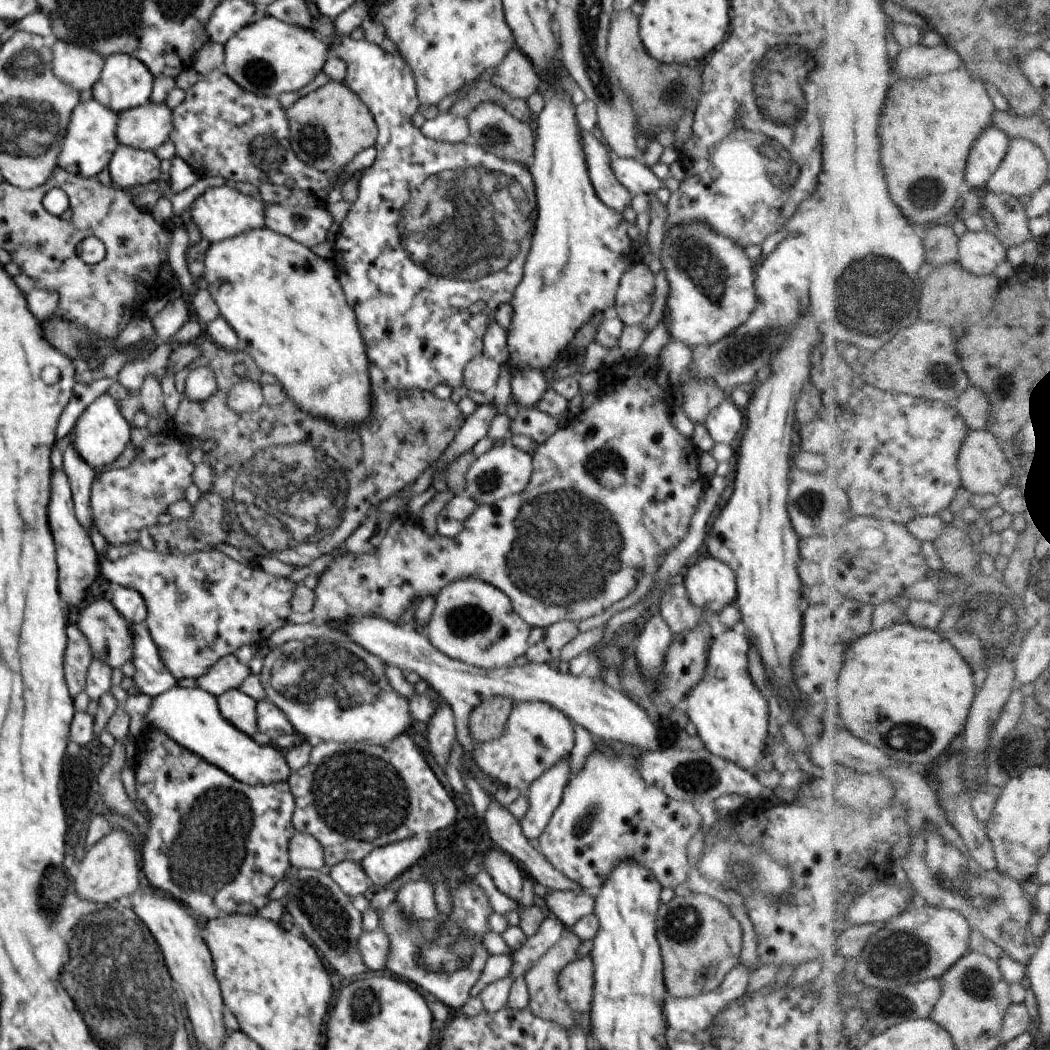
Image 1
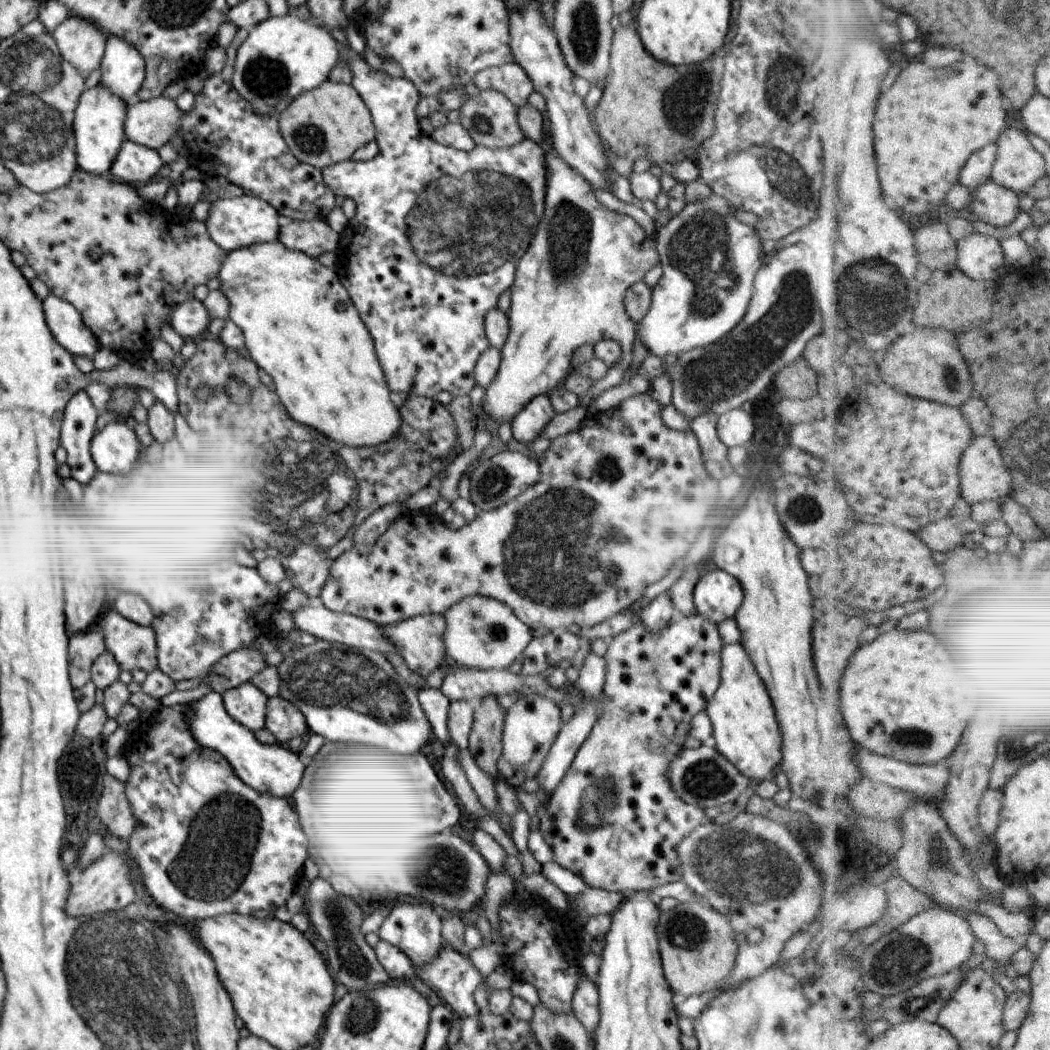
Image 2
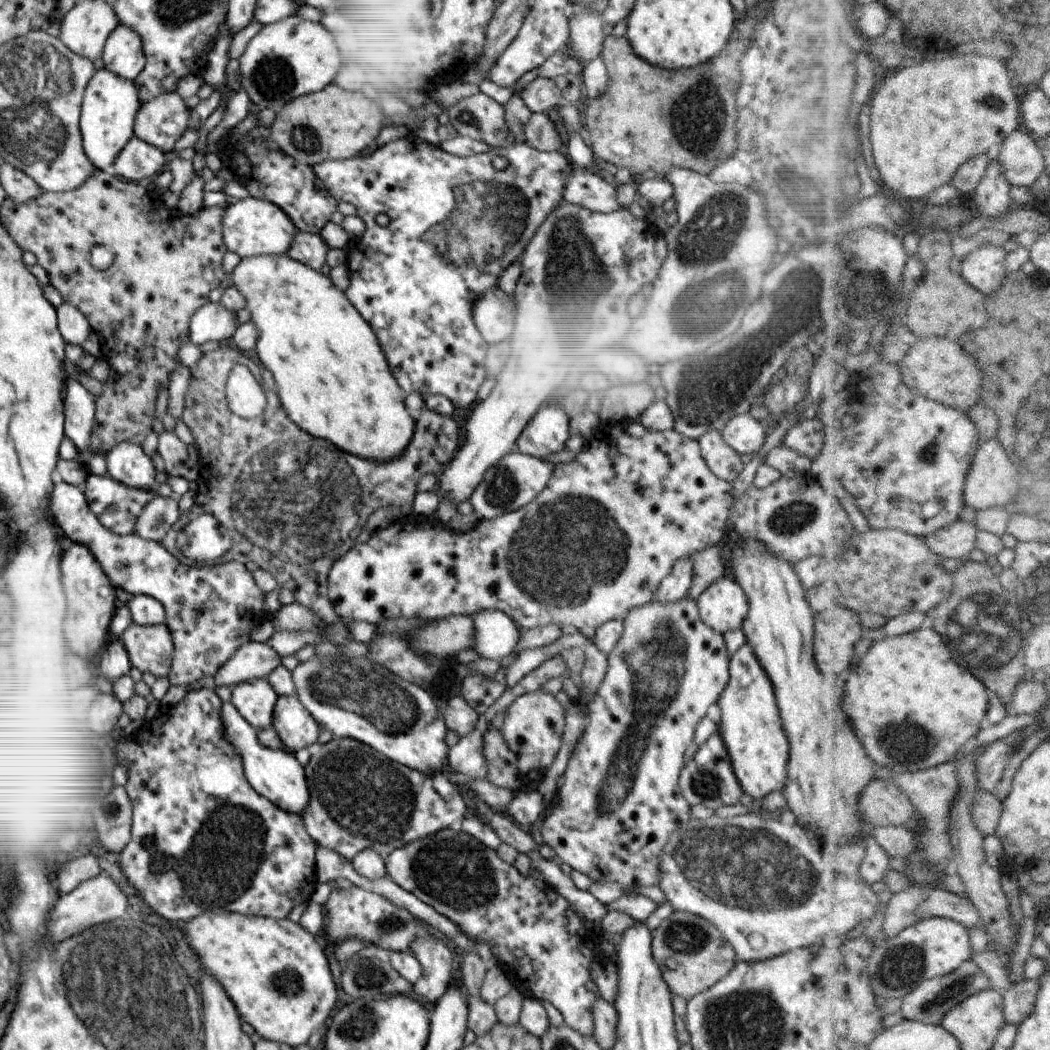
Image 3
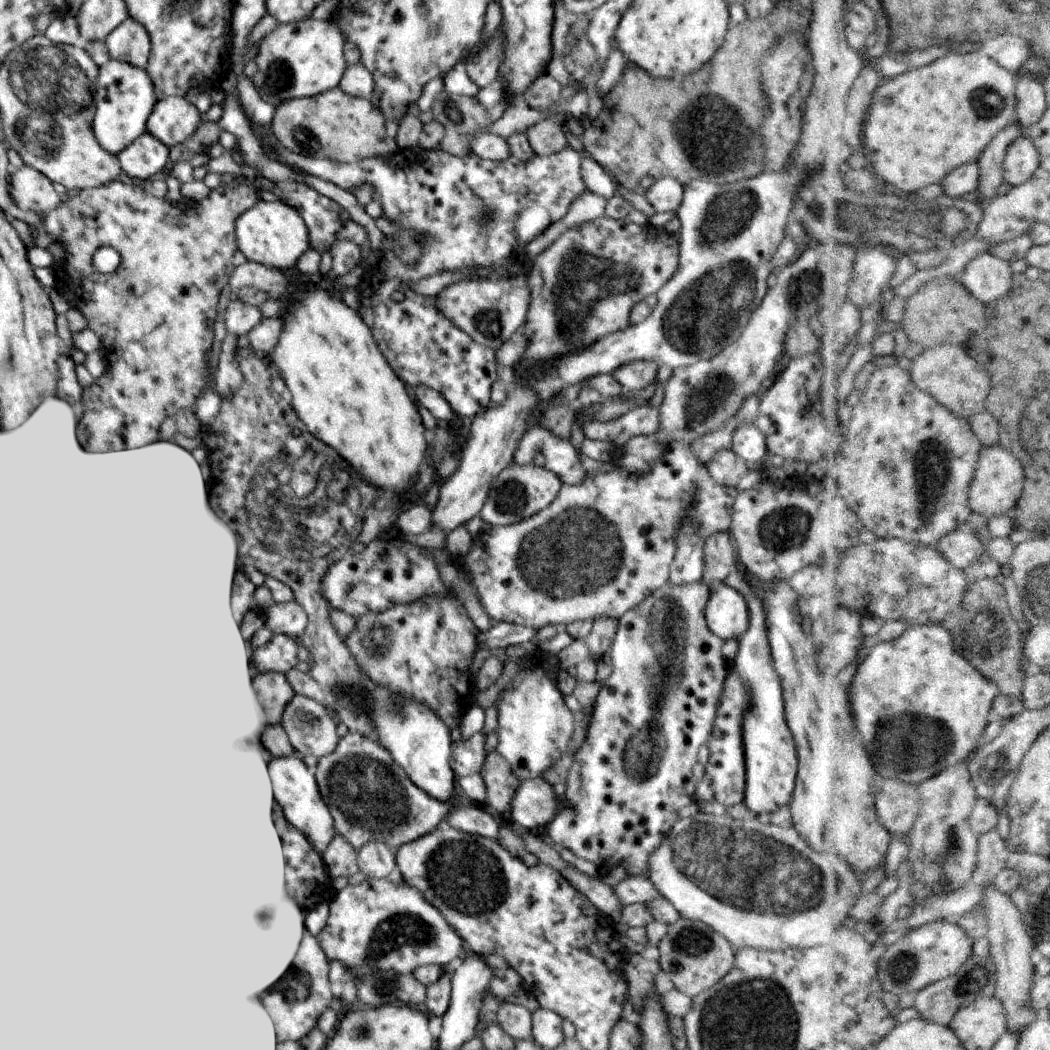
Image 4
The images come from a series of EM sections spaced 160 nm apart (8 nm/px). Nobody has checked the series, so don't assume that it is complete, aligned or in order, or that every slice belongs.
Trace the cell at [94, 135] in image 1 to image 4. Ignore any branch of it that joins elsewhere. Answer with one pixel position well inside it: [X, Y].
[125, 96]

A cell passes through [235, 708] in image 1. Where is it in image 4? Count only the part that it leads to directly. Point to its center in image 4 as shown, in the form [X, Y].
[270, 694]

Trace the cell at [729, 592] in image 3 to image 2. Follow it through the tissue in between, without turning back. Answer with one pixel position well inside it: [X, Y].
[718, 597]

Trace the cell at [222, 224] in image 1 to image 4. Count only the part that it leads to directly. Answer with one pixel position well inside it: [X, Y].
[273, 234]

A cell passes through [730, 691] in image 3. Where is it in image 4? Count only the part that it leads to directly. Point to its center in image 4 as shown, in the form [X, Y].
[771, 761]

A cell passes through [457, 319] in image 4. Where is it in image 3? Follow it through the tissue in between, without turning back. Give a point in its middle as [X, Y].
[494, 313]

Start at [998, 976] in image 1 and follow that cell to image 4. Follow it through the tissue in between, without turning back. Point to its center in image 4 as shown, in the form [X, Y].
[983, 1025]

